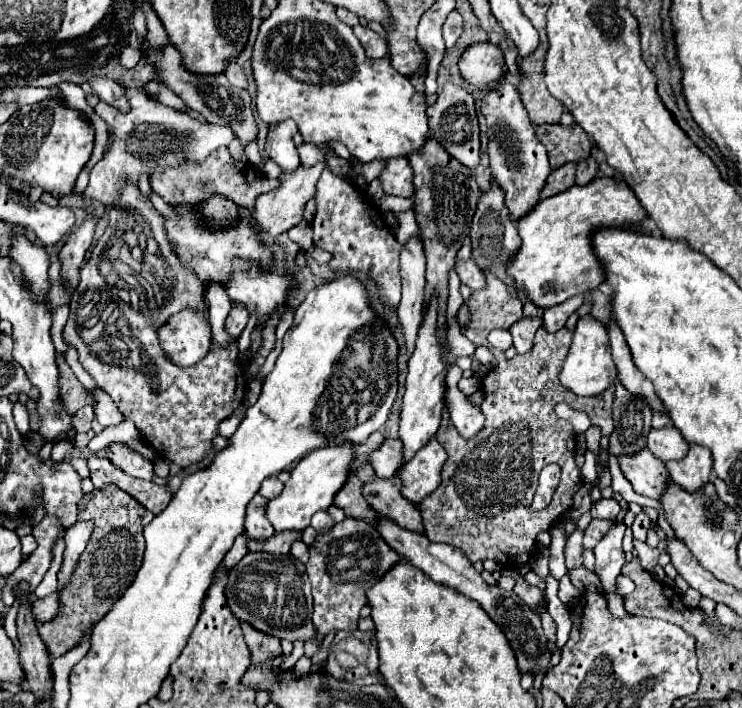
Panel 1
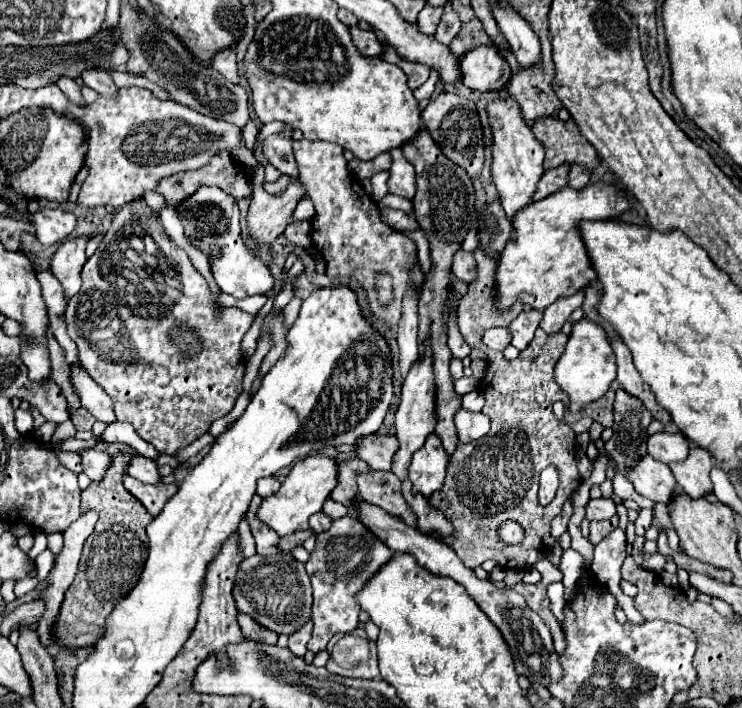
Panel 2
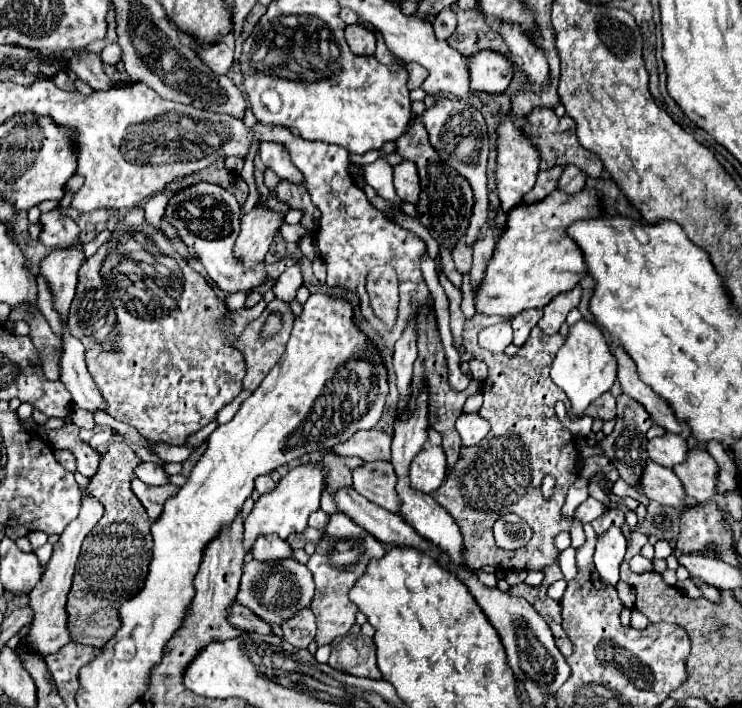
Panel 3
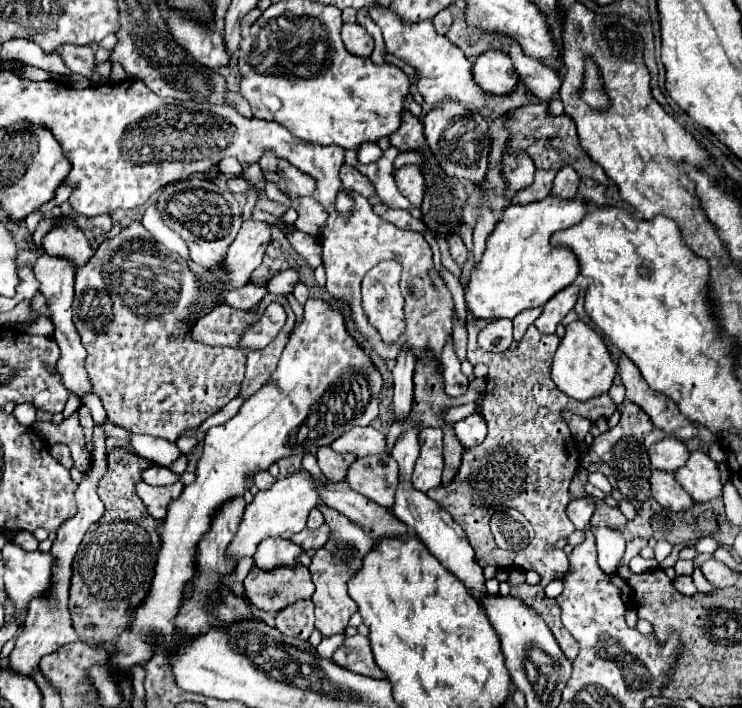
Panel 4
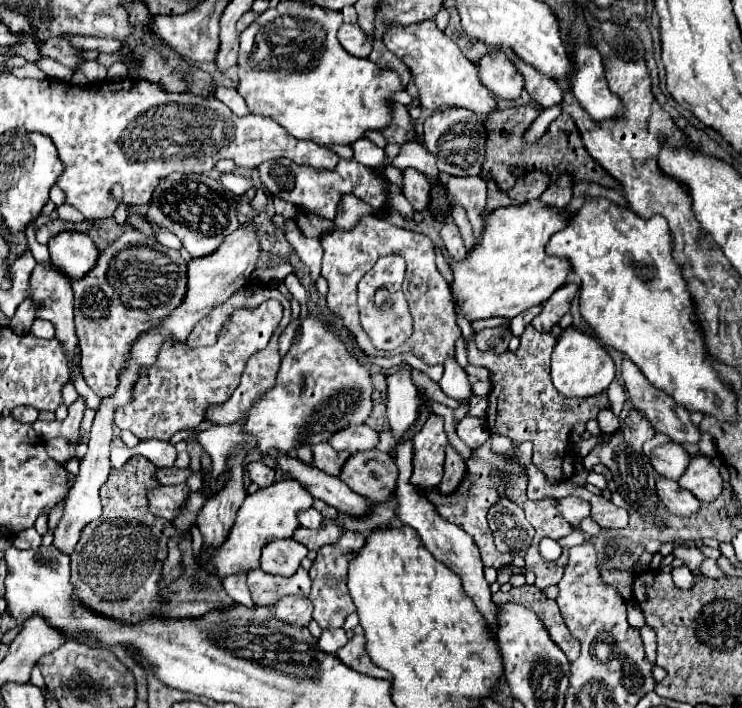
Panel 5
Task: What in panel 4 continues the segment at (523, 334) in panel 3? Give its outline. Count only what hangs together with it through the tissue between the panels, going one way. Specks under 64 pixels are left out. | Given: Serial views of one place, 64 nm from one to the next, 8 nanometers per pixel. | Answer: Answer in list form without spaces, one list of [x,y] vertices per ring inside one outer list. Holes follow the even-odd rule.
[[[532,308],[532,310],[524,310],[514,318],[514,340],[520,340],[522,334],[526,332],[526,328],[540,316],[540,308]]]

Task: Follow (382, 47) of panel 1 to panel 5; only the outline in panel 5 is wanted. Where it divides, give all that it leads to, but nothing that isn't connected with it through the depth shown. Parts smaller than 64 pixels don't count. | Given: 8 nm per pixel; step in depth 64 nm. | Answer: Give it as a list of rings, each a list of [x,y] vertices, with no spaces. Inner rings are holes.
[[[342,24],[338,30],[338,40],[344,46],[344,50],[358,58],[368,58],[372,52],[372,40],[364,34],[364,30],[358,24]]]

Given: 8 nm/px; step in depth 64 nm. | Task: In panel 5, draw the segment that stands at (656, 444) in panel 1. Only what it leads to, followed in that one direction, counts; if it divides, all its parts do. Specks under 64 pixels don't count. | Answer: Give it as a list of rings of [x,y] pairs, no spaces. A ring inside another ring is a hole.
[[[670,442],[660,448],[654,448],[650,454],[650,462],[660,476],[668,480],[678,480],[690,464],[690,454],[680,444]]]

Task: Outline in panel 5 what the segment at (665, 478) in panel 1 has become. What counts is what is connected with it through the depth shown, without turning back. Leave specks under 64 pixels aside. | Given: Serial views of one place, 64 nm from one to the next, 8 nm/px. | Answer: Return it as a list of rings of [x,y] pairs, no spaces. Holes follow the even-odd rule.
[[[658,476],[656,492],[660,496],[660,502],[676,516],[688,518],[688,516],[700,512],[700,502],[696,500],[696,496],[684,488],[680,488],[680,484],[674,480],[664,480]]]

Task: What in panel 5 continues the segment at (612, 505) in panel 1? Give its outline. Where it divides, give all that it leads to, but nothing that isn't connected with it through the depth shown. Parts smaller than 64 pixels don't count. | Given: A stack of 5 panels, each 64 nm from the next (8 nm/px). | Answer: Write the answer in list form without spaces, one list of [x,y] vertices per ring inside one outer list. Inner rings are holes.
[[[566,496],[566,498],[558,498],[556,500],[556,508],[560,510],[560,514],[572,524],[572,526],[578,526],[582,518],[590,516],[590,504],[580,500],[580,498],[574,498],[574,496]]]

